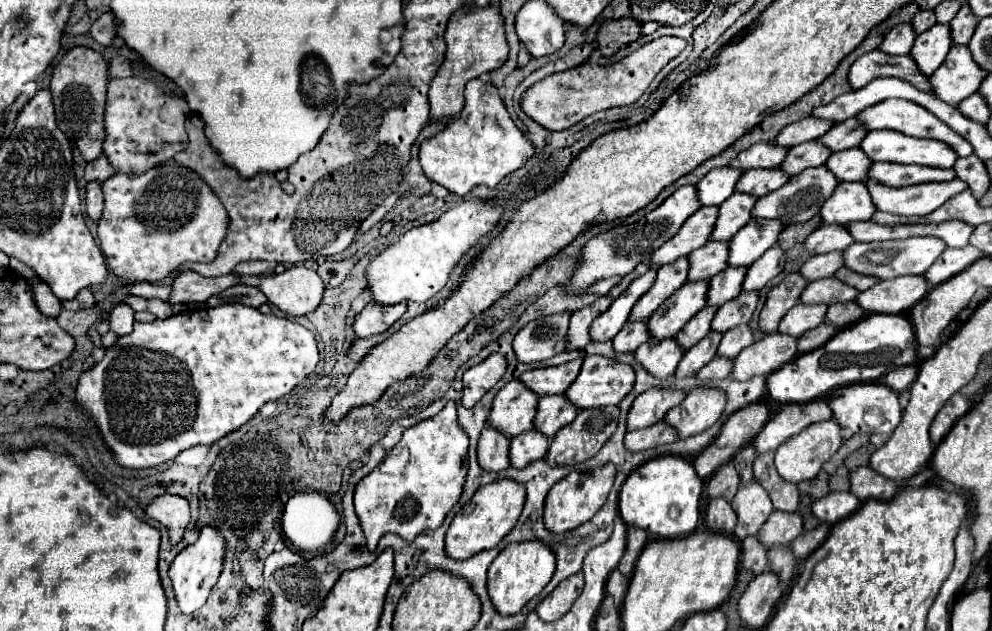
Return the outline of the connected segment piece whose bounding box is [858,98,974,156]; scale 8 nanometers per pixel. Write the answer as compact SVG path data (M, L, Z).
M890 98L886 102L878 102L878 104L874 104L874 108L866 108L866 112L860 112L858 120L862 120L862 124L866 124L868 130L888 128L888 130L896 130L896 132L902 132L902 134L908 134L914 138L934 138L934 140L946 142L946 144L950 144L950 148L954 148L954 152L958 152L958 156L970 156L974 152L972 144L966 144L966 140L962 136L958 136L950 126L946 126L932 112L928 112L926 108L922 108L920 104L910 102L910 100Z

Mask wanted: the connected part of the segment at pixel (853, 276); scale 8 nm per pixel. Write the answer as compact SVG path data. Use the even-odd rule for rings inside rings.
M840 268L836 274L834 274L838 280L842 280L842 282L846 282L846 284L850 284L850 286L854 286L854 288L858 288L860 292L862 290L868 290L868 288L872 288L876 282L880 282L878 278L874 278L874 276L866 276L866 274L858 274L858 272L854 272L854 270L850 270L850 268Z

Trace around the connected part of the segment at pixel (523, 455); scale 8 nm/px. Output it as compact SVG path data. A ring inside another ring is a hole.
M532 428L528 432L522 432L520 436L514 436L512 444L510 444L512 466L514 468L524 468L534 460L544 458L548 448L550 448L550 438L536 428Z

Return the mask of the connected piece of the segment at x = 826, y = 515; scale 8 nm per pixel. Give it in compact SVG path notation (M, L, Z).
M830 492L812 504L812 512L820 522L836 524L860 508L860 500L852 492Z

